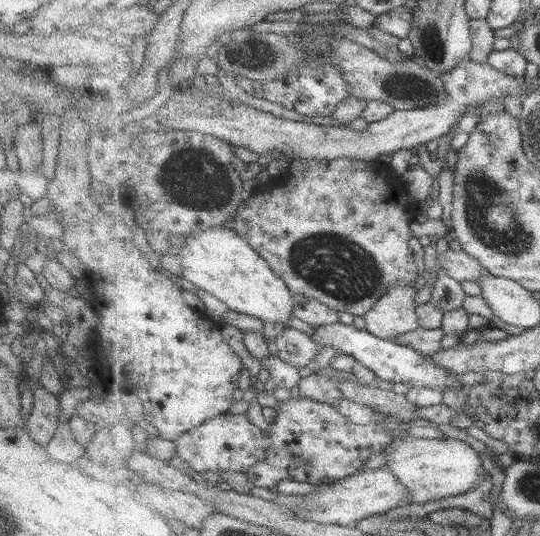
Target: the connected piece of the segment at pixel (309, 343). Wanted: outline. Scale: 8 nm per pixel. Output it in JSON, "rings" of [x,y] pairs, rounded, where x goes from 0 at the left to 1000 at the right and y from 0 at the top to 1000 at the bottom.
{"rings":[[[530,610],[507,634],[515,666],[550,687],[567,685],[589,659],[596,644],[585,640],[578,625],[563,618]]]}

